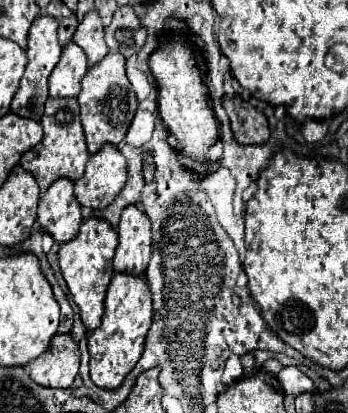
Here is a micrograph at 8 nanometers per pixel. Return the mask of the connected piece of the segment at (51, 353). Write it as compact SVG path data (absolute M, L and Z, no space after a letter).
M57 334L51 344L47 346L47 350L35 358L29 366L29 376L39 384L39 386L45 386L45 388L71 388L77 372L79 372L79 348L77 344L71 340L69 334Z

